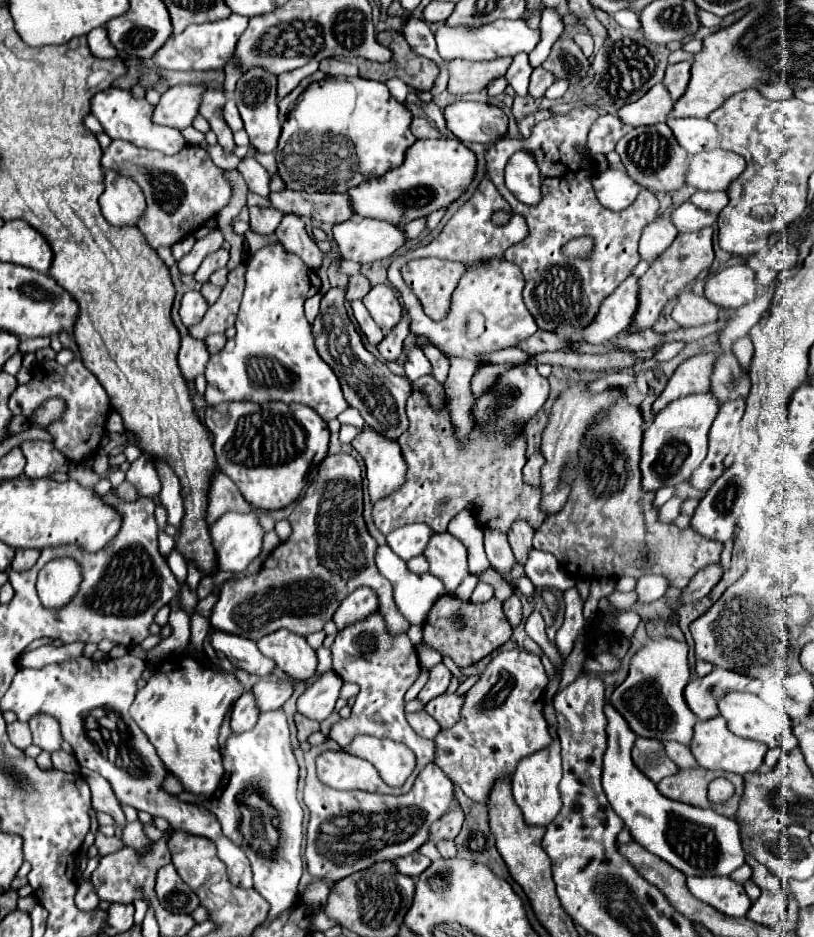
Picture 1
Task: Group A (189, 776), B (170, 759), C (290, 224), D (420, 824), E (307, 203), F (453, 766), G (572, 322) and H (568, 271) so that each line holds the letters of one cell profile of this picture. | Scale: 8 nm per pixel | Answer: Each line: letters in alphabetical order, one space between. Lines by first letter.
A B
C
D
E
F
G H

